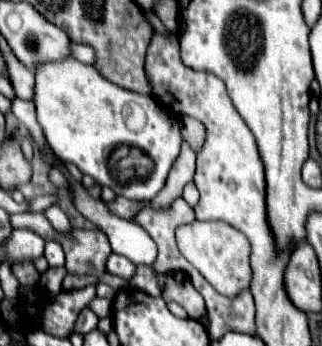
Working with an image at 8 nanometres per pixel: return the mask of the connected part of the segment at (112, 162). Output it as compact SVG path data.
M76 59L62 63L44 63L36 71L36 115L52 151L64 163L74 163L84 175L90 175L100 187L110 187L116 195L130 201L150 201L164 187L168 171L180 151L180 125L174 115L162 109L150 95L140 95L116 87L98 69Z

